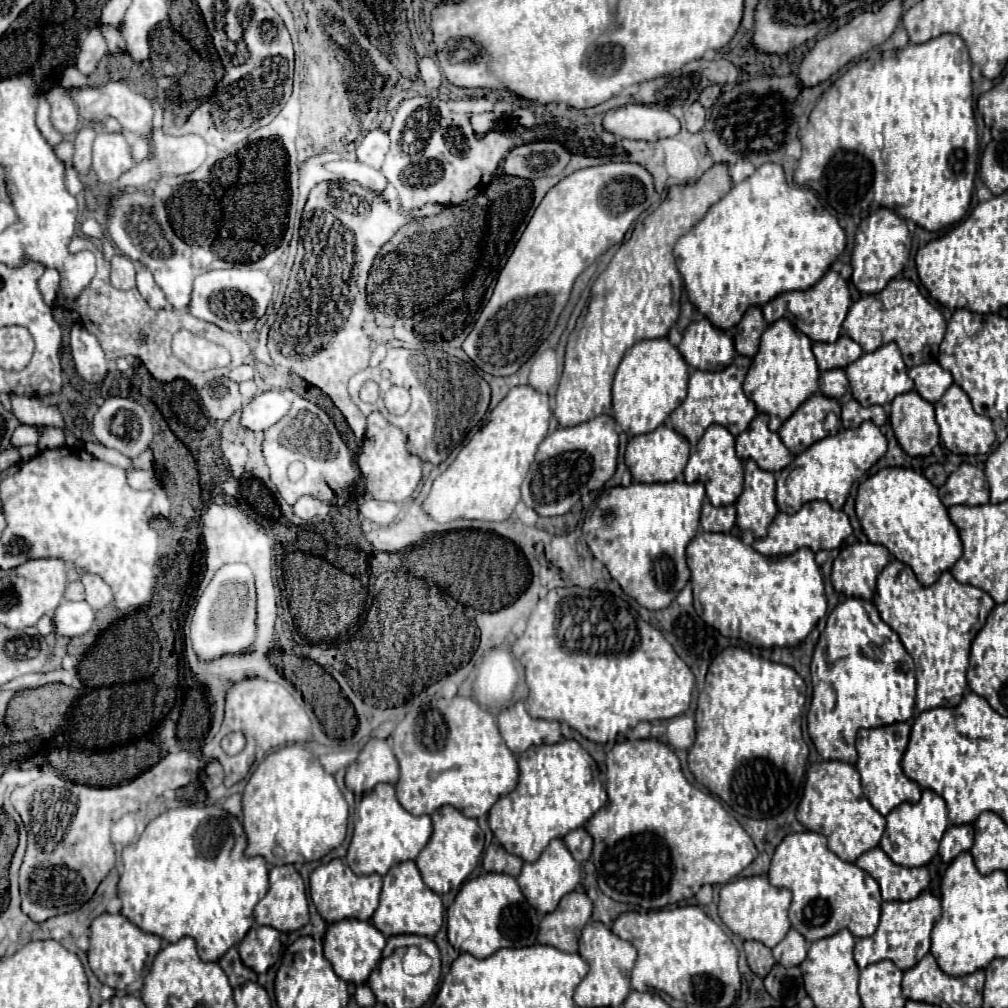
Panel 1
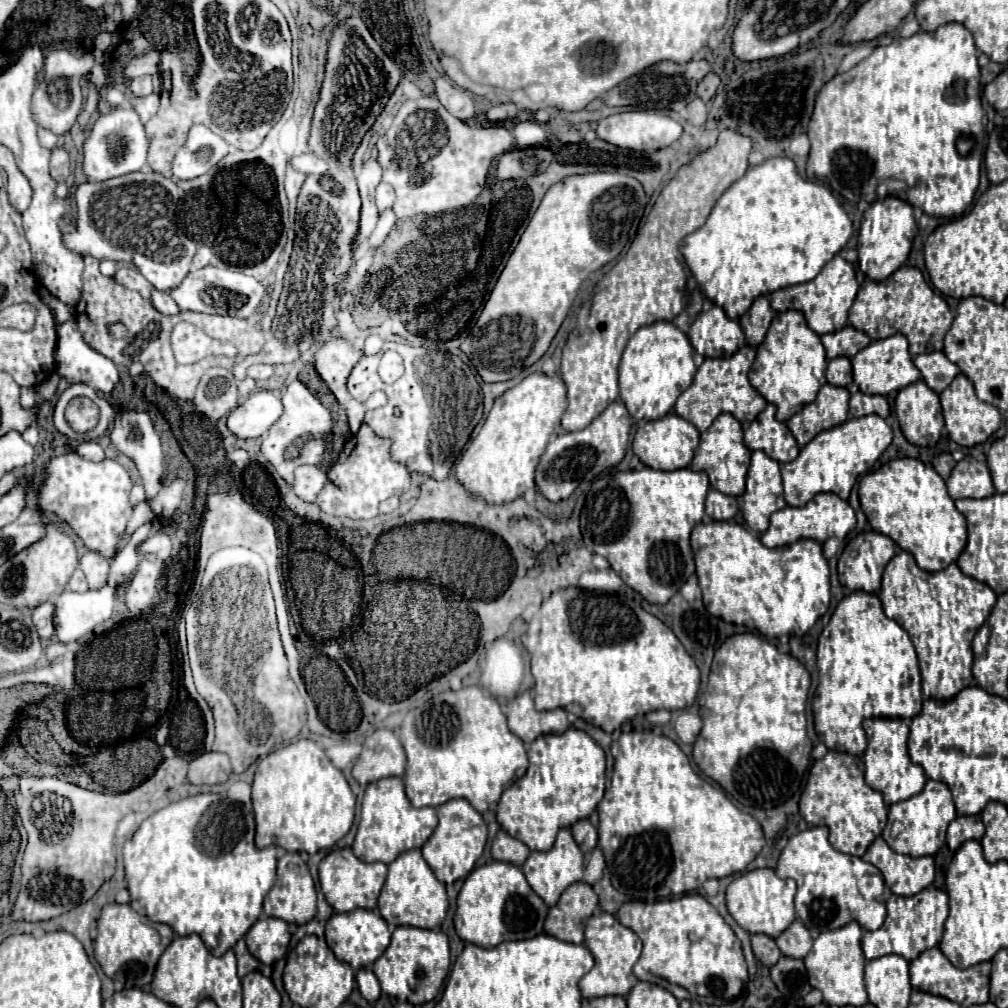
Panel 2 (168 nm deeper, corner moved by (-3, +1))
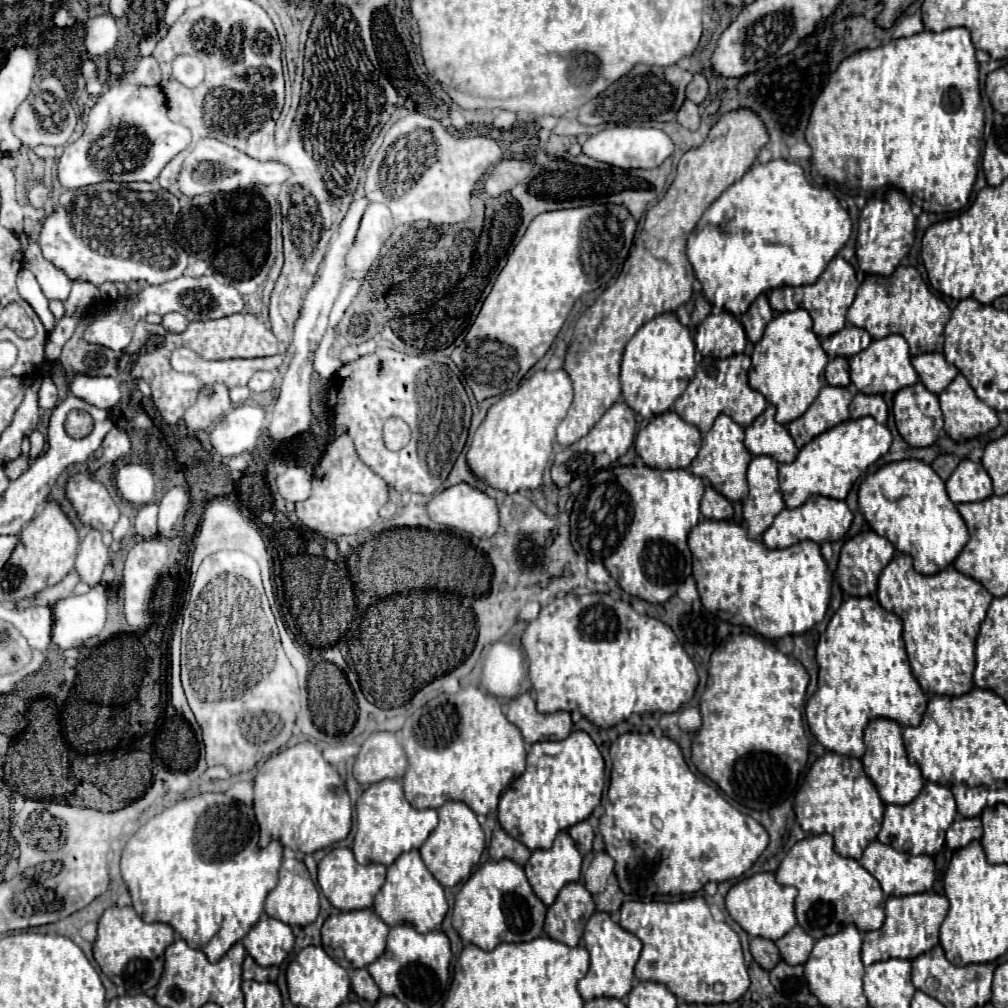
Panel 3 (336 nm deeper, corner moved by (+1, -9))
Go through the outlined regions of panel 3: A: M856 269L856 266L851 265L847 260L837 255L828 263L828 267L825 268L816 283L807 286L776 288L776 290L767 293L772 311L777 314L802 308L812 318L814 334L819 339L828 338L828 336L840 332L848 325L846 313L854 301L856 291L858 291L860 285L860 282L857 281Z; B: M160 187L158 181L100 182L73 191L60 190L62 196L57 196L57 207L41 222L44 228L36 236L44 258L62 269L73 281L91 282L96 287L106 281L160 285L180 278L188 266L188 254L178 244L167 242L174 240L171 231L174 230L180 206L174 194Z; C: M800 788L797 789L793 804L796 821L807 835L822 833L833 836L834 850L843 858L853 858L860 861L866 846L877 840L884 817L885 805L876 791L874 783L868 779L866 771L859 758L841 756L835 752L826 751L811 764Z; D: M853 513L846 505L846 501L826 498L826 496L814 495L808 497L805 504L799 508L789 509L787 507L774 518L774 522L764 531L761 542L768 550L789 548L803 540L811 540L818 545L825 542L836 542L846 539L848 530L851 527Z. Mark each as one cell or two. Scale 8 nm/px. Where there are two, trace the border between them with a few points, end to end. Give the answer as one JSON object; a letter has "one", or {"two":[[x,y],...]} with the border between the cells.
{"A":"one","B":"one","C":"one","D":"one"}

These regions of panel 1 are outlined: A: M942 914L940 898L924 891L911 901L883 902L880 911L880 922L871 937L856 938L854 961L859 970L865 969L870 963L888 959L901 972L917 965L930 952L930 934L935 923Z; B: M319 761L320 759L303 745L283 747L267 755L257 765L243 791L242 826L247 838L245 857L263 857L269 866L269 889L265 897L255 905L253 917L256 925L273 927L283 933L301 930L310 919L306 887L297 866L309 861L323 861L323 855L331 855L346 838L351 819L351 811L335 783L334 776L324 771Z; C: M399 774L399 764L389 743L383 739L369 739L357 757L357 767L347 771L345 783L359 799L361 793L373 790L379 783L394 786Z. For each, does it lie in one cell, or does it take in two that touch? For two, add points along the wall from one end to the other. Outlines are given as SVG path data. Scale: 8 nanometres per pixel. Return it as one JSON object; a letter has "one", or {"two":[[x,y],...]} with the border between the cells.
{"A":"one","B":{"two":[[297,865],[285,863],[269,867]]},"C":"one"}

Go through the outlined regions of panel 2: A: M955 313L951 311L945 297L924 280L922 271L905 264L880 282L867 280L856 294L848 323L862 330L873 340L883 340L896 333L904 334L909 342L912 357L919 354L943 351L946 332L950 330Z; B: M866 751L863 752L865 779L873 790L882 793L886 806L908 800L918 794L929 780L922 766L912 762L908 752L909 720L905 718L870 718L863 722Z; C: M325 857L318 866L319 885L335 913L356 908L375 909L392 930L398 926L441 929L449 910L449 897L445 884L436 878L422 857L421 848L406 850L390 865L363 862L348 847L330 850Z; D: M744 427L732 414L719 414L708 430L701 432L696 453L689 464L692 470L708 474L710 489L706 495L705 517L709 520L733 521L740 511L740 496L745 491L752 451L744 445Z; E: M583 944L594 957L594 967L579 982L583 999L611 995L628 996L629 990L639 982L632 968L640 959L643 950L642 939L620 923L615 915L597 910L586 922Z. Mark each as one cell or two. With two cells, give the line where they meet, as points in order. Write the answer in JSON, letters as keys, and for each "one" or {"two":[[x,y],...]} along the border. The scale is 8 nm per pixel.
{"A":"one","B":"one","C":{"two":[[388,865],[387,874],[377,896],[376,909]]},"D":{"two":[[710,488],[714,487],[738,498]]},"E":"one"}

